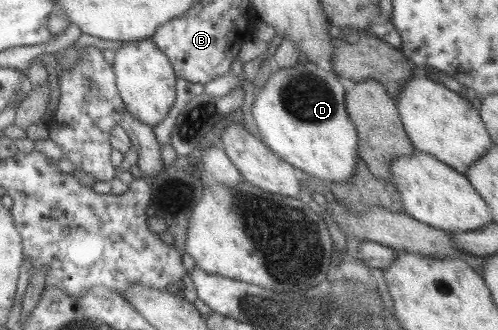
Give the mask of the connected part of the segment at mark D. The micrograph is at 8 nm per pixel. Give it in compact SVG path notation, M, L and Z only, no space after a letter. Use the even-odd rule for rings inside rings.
M296 62L287 68L272 68L263 88L255 90L252 118L256 122L259 138L281 160L296 170L302 170L313 178L320 178L327 185L345 183L355 172L358 161L358 134L348 117L344 97L345 90L333 70L325 71L312 62Z

